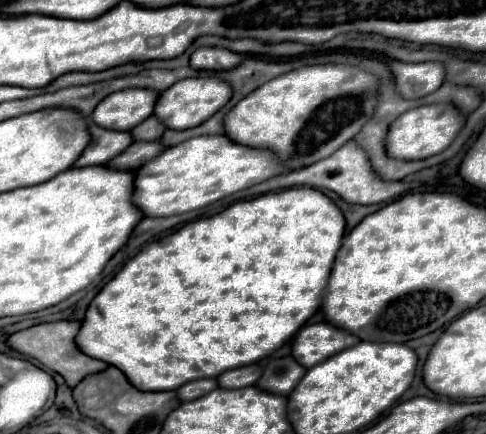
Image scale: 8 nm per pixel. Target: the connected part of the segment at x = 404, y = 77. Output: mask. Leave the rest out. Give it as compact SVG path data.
M392 61L392 73L396 77L396 89L402 97L424 97L434 93L446 79L444 65L438 61L404 63Z

